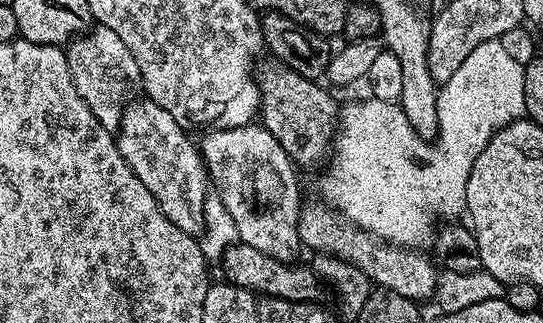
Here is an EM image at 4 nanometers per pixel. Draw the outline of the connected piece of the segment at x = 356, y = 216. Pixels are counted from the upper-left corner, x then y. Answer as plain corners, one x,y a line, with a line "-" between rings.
493,39
476,45
476,49
468,53
468,61
464,61
464,65
460,65
460,69
456,69
456,73
452,73
452,77
441,84
438,92
438,137
433,142
416,134
405,110
397,102
365,97
359,103
350,103
347,107
345,104
338,117
332,154
322,175
321,198
344,218
385,243
411,249
421,248
421,243
431,238
439,221
457,220
454,218
465,212
468,177
484,145
488,145
500,127
506,127
525,116
522,69
523,64
512,61
501,41

